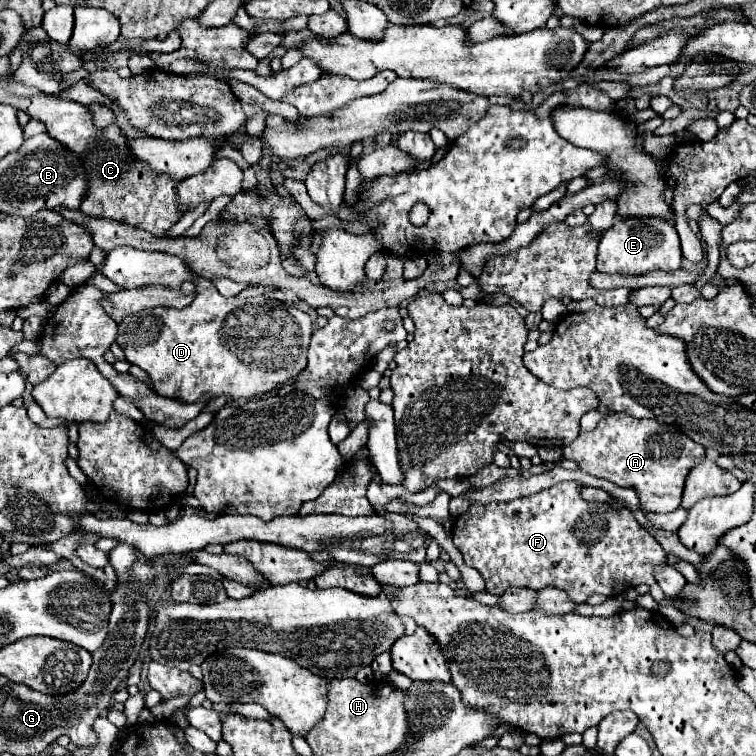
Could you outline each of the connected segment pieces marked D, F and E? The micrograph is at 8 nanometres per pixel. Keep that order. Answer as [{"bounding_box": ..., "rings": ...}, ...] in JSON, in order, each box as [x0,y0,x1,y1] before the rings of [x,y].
[{"bounding_box":[116,287,312,403],"rings":[[[214,287],[196,293],[196,301],[184,309],[152,307],[128,315],[118,323],[116,343],[122,347],[126,361],[138,365],[152,379],[154,391],[164,397],[172,397],[186,403],[200,399],[214,399],[228,395],[230,399],[254,397],[270,393],[278,385],[292,381],[306,367],[306,349],[310,343],[312,321],[300,309],[282,301],[266,297],[222,297]]]},{"bounding_box":[452,481,666,603],"rings":[[[564,481],[536,495],[508,503],[472,503],[468,511],[456,519],[452,541],[464,555],[464,563],[480,571],[488,593],[502,595],[510,587],[558,587],[570,593],[572,601],[586,603],[594,593],[616,597],[612,593],[624,593],[626,585],[656,583],[654,571],[666,565],[666,553],[660,543],[634,519],[630,509],[612,507],[608,503],[588,503],[582,499],[580,489],[580,483]]]},{"bounding_box":[598,217,682,275],"rings":[[[620,217],[616,223],[600,235],[598,263],[600,273],[620,273],[620,275],[642,275],[654,269],[676,271],[682,263],[680,237],[674,223],[660,217]]]}]

